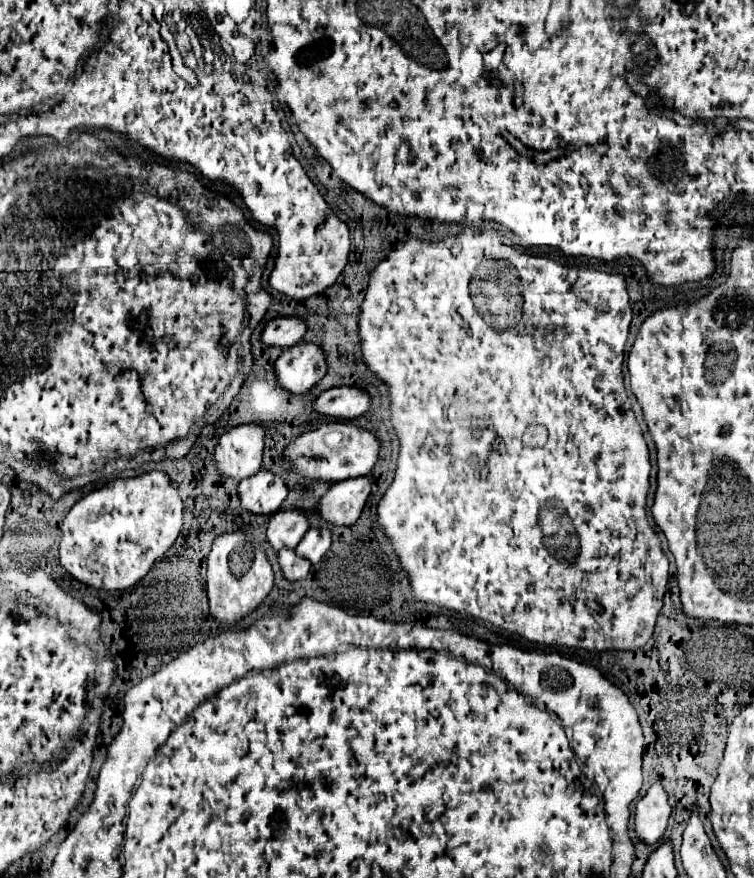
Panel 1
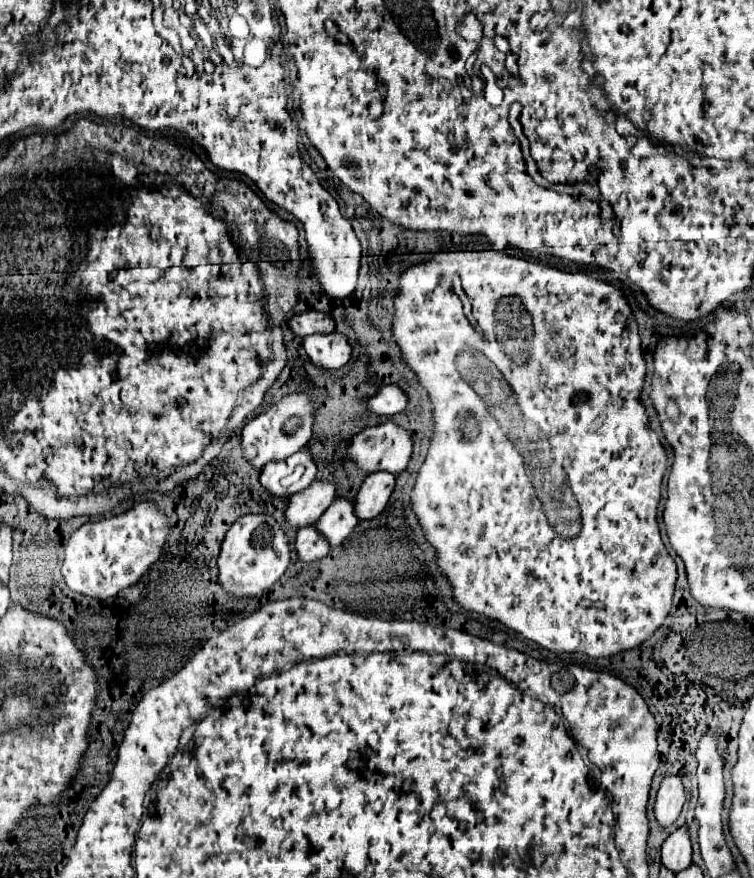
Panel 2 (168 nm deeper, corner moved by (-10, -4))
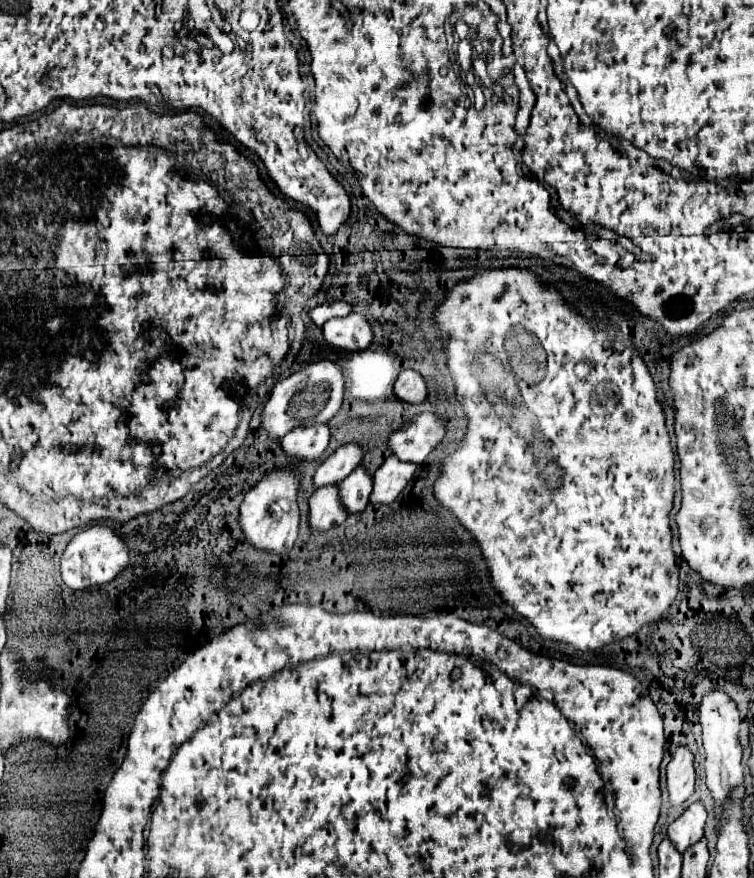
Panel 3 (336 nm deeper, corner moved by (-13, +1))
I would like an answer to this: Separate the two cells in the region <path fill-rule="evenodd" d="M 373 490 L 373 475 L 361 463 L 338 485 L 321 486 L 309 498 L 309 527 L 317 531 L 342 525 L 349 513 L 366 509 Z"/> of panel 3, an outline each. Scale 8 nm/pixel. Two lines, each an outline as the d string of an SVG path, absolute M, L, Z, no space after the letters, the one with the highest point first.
M360 463L337 486L339 501L347 509L347 513L359 513L369 504L371 490L373 490L373 475L367 473L364 465Z
M337 485L321 486L309 498L309 527L313 530L333 529L335 525L342 525L348 515L347 509L339 501Z

